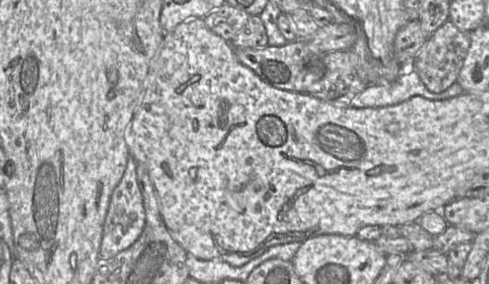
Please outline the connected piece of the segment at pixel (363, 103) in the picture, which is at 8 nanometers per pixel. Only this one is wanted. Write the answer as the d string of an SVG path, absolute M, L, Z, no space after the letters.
M409 67L391 83L369 85L351 100L350 105L355 108L385 107L399 104L414 96L422 96L430 100L445 100L459 96L464 92L458 81L443 92L430 92L417 72L412 67Z

